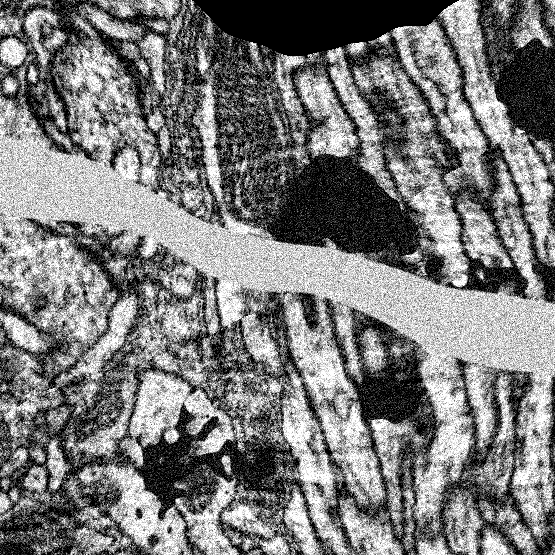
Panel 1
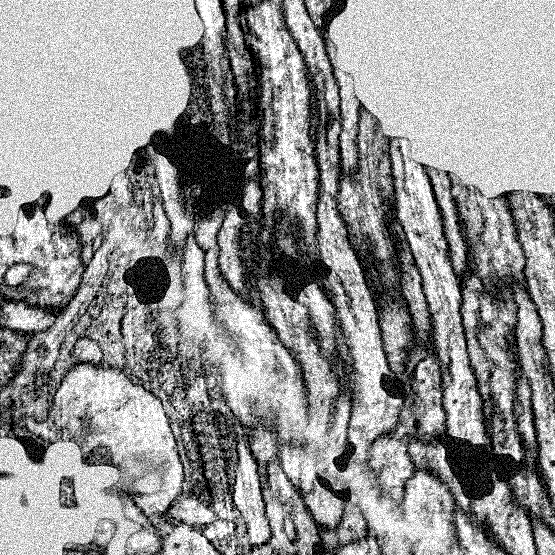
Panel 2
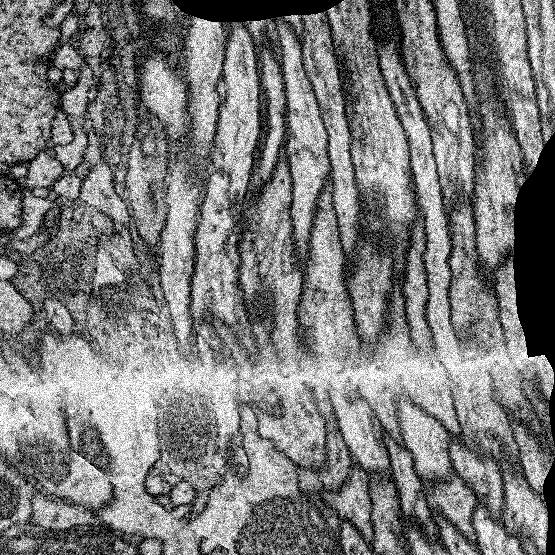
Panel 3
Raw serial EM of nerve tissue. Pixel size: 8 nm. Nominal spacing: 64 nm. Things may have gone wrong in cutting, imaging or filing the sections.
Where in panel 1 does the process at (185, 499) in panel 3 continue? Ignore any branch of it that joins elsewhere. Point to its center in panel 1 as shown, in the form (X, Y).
(282, 547)

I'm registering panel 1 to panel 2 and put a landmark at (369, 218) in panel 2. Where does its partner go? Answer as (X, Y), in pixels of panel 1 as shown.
(484, 205)

